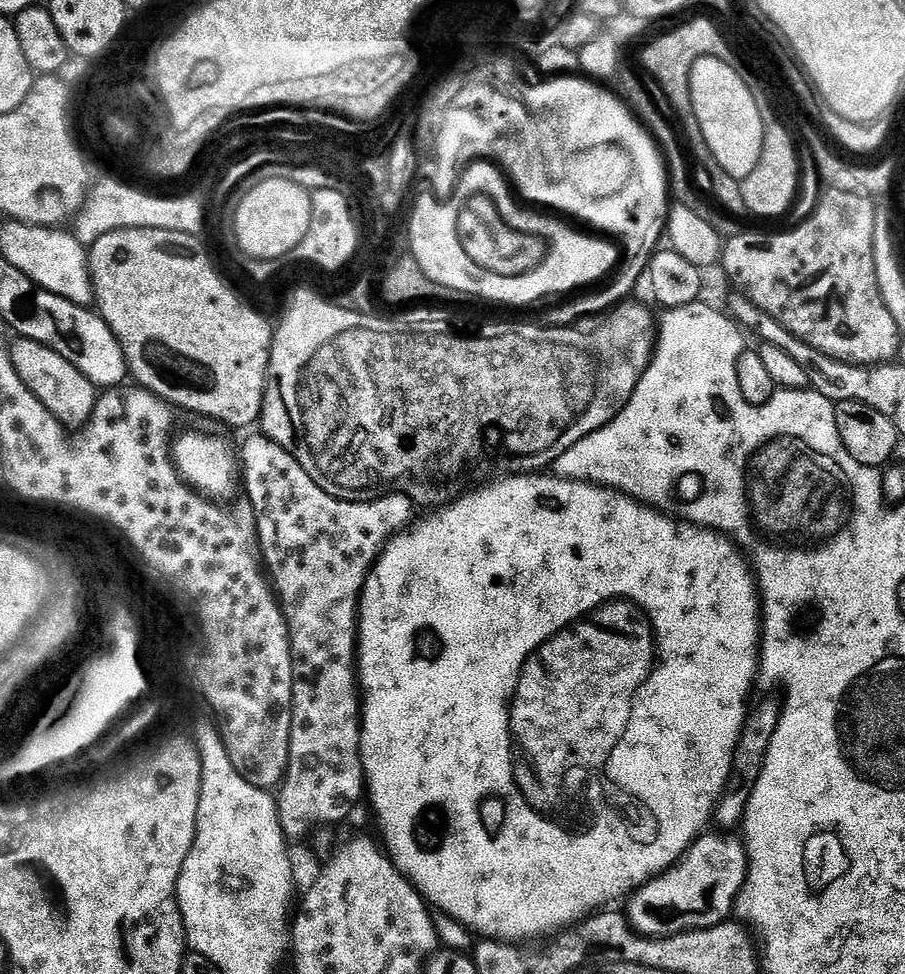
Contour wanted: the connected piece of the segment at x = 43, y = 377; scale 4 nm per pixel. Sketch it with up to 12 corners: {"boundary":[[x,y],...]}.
{"boundary":[[13,339],[18,378],[74,430],[98,388],[50,346]]}

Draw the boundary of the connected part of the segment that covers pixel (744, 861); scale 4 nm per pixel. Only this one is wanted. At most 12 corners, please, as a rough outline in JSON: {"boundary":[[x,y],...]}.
{"boundary":[[739,835],[699,836],[627,897],[641,936],[733,915],[748,873]]}

